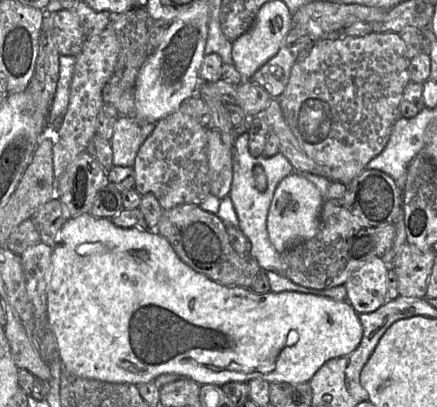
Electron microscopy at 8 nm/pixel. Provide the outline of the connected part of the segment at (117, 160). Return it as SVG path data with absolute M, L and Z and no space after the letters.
M120 116L114 125L110 140L113 152L113 166L133 167L142 143L152 133L156 123L137 117Z

